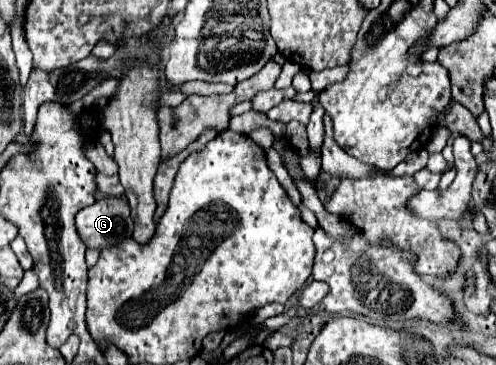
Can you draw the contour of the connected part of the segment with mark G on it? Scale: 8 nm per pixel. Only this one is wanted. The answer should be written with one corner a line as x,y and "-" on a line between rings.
105,197
81,209
75,217
77,233
87,249
107,249
133,235
129,203
123,197

